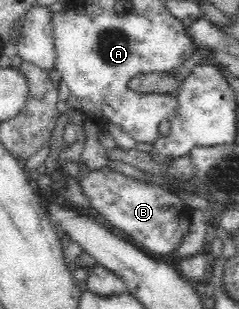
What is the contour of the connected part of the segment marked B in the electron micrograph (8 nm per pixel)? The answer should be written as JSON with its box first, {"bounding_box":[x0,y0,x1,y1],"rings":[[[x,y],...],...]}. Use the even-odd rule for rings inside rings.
{"bounding_box":[80,167,191,257],"rings":[[[107,167],[107,183],[89,183],[89,181],[93,179],[83,181],[80,186],[89,199],[91,207],[105,217],[113,227],[121,230],[124,237],[129,237],[131,242],[137,244],[151,256],[161,255],[163,257],[163,255],[174,253],[173,251],[183,242],[183,238],[190,233],[191,207],[185,204],[175,192],[169,192],[155,184],[123,175],[109,167]]]}

